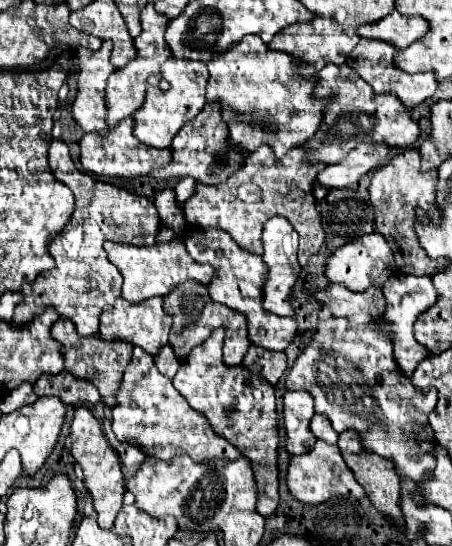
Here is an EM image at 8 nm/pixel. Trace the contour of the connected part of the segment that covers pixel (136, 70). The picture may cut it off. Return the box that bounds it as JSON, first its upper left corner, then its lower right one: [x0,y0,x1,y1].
[107,49,169,125]

